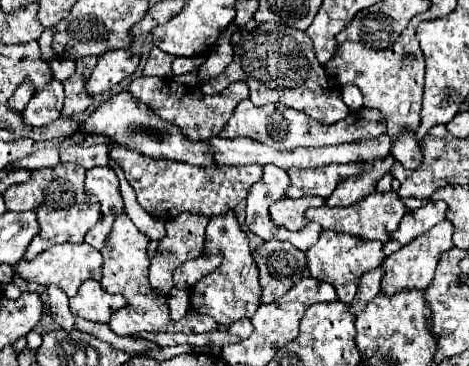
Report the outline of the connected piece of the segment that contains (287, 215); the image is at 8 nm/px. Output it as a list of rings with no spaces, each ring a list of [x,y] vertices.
[[[307,195],[307,197],[299,197],[299,199],[283,199],[283,201],[275,201],[271,205],[269,215],[275,225],[281,225],[291,231],[299,231],[307,225],[305,211],[309,207],[321,207],[321,205],[323,205],[323,199],[317,195]]]

